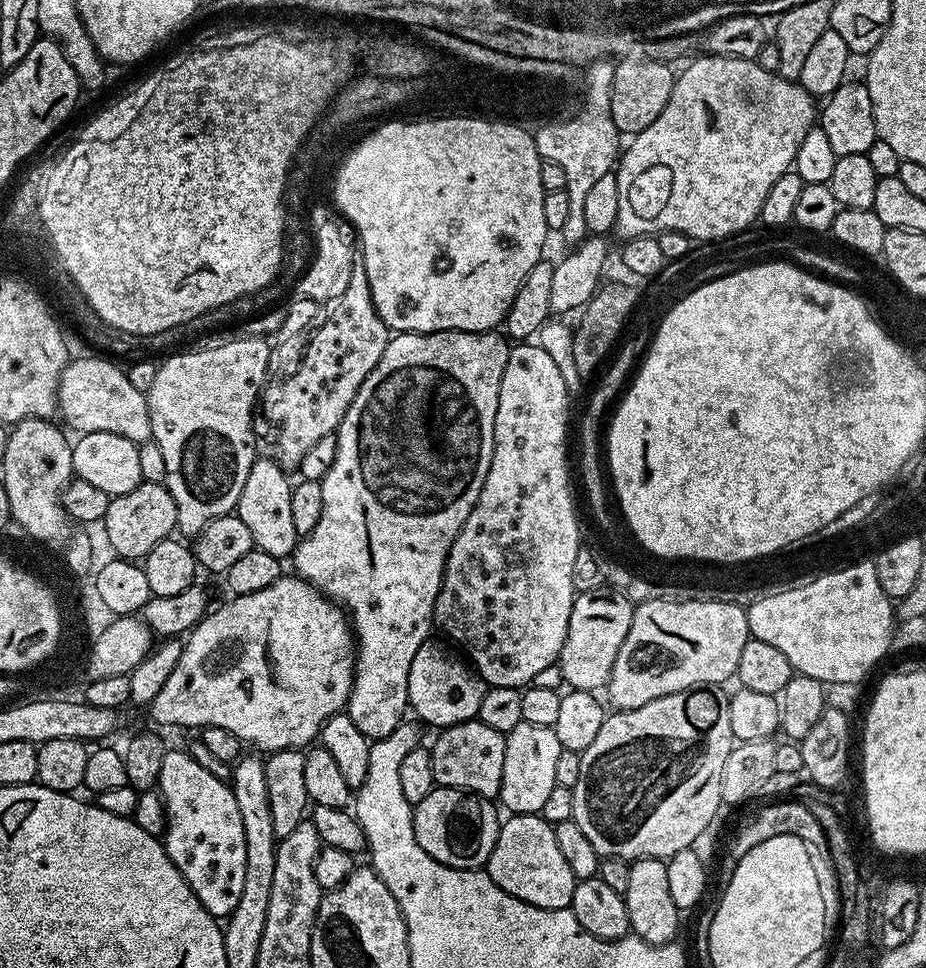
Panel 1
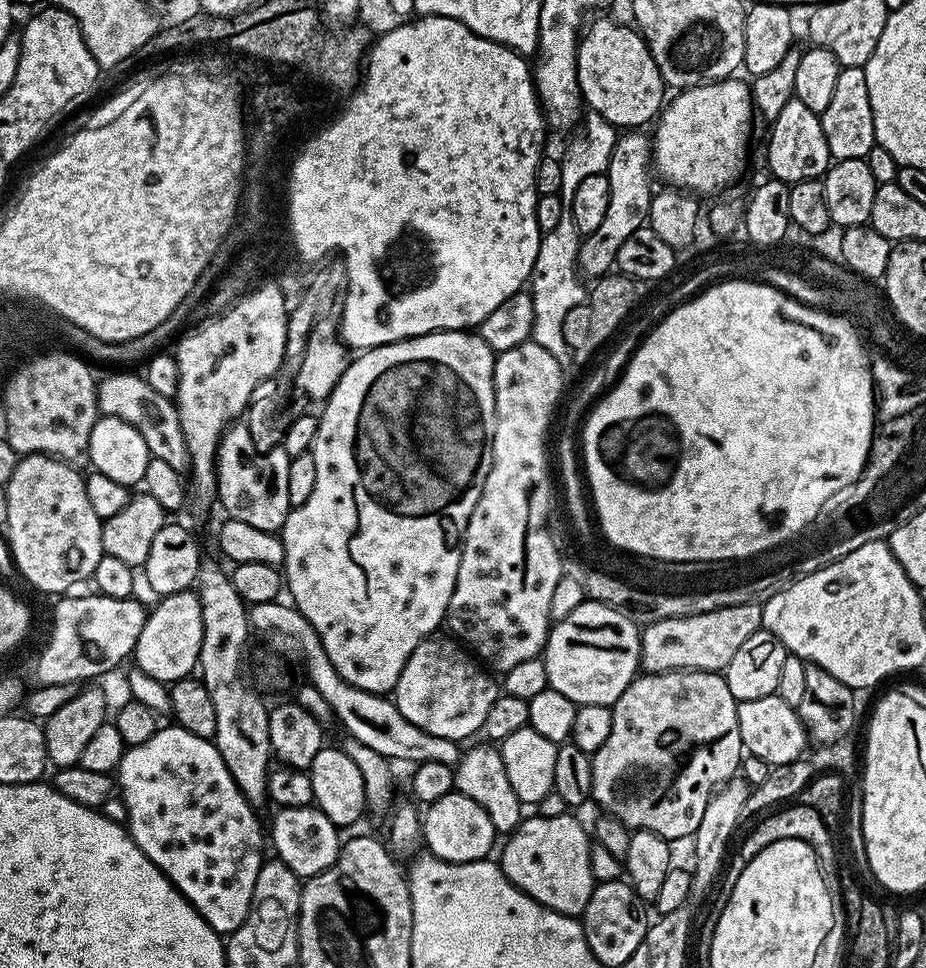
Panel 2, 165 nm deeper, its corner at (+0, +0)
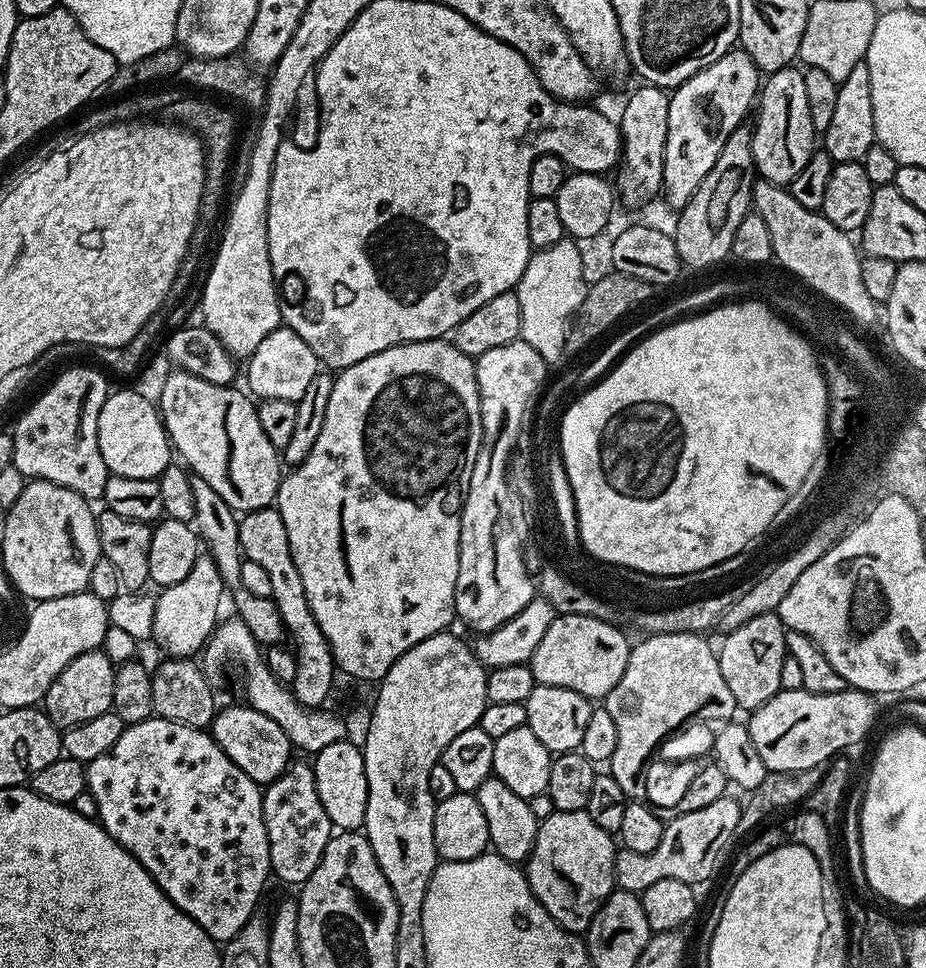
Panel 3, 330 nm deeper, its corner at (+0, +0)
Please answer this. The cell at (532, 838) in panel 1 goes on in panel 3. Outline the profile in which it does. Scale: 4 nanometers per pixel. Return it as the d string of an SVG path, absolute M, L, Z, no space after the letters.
M587 810L555 812L539 821L532 853L526 861L526 875L532 893L566 932L587 933L592 915L614 890L614 862L618 851L613 833L594 823Z

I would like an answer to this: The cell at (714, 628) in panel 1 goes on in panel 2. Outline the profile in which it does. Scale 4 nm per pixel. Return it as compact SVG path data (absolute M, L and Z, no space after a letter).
M759 603L730 605L725 608L712 609L709 612L694 613L693 616L667 617L665 620L654 621L643 625L640 633L640 666L645 673L678 672L720 672L727 668L730 658L742 647L742 642L750 638L750 634L761 631L762 607Z

